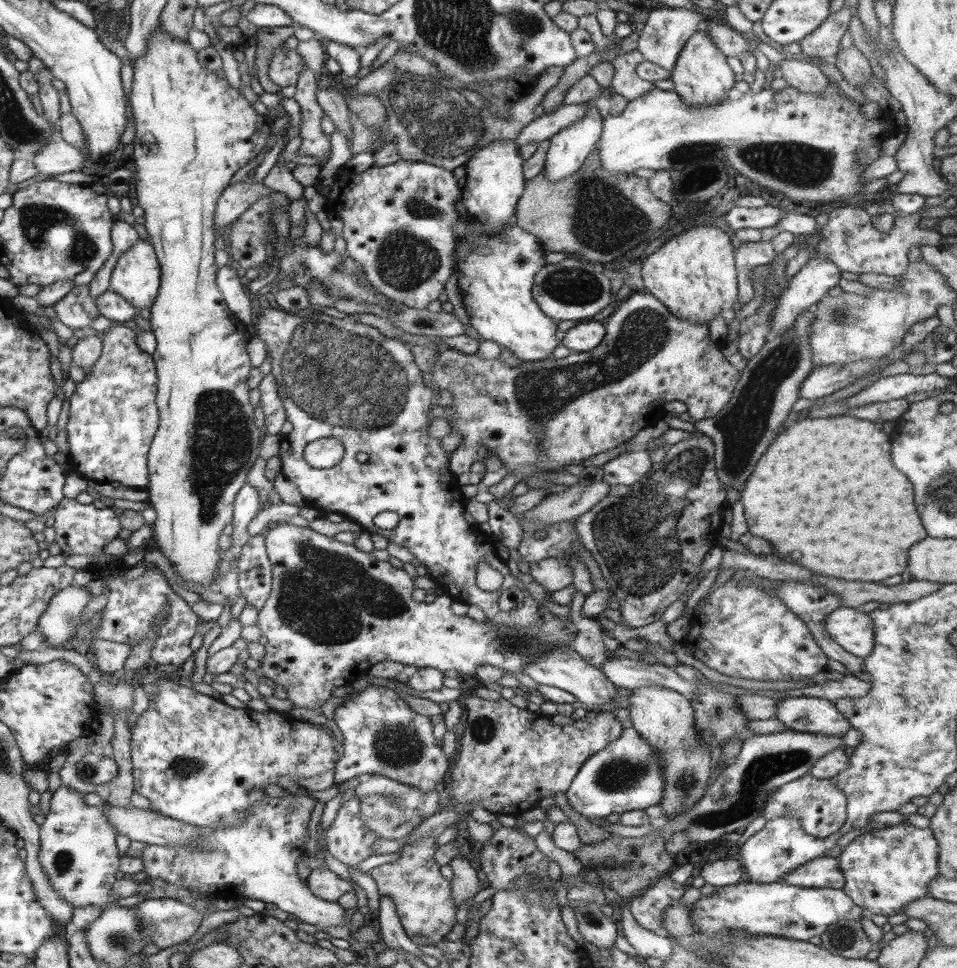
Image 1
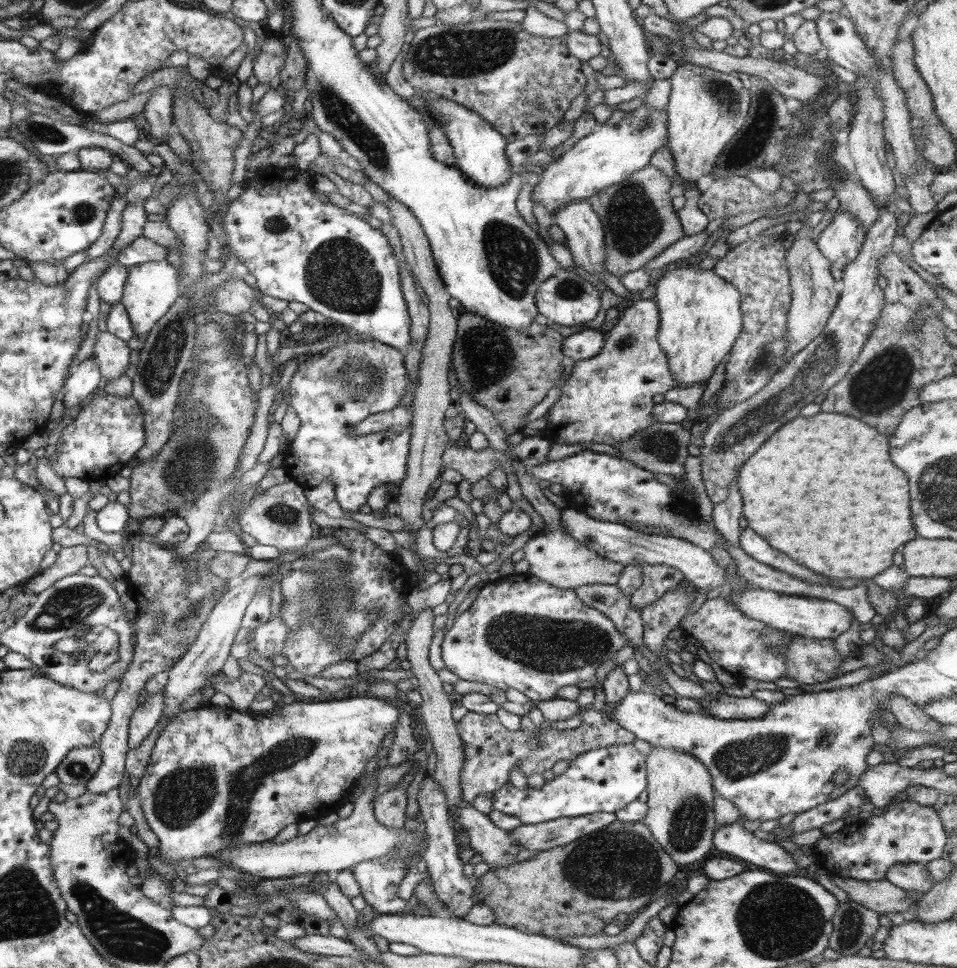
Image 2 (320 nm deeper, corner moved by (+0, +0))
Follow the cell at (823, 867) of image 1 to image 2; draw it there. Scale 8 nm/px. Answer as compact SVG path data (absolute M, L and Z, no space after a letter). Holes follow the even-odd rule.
M739 821L717 827L712 842L718 852L748 862L753 868L775 874L789 874L798 868L786 849L770 840L756 837Z

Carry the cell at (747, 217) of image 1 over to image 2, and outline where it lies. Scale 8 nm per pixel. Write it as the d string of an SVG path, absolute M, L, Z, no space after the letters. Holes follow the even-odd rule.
M706 230L694 236L683 237L665 248L658 256L649 260L645 264L645 270L649 273L650 270L664 268L664 266L669 266L669 264L678 262L678 260L686 260L699 252L700 248L706 244L707 239L708 233L706 233Z

